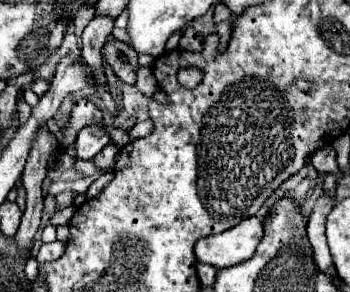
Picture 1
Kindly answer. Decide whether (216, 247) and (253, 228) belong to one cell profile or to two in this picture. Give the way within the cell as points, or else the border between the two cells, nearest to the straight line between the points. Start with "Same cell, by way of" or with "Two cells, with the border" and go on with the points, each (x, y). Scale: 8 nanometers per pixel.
Same cell, by way of (233, 235)

